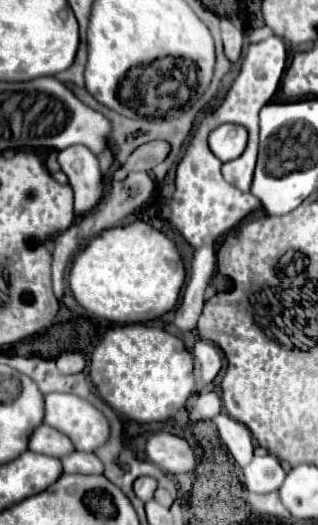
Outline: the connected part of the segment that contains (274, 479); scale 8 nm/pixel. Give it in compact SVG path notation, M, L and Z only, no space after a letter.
M254 456L244 468L244 486L256 494L270 494L282 486L286 472L276 456Z

